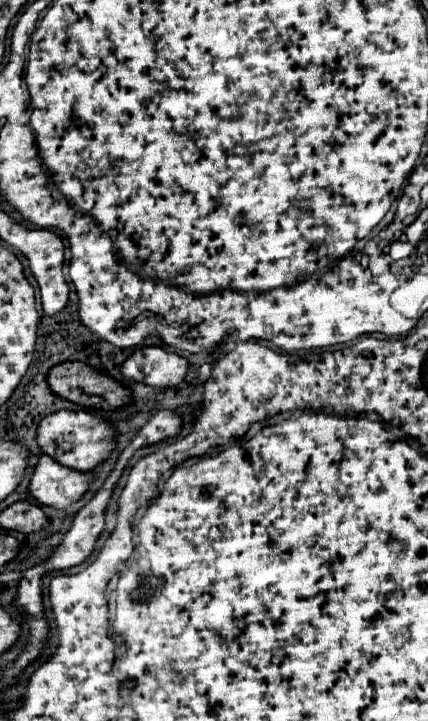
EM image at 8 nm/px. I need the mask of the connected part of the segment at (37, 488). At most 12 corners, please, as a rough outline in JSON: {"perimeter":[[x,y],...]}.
{"perimeter":[[40,455],[28,493],[66,509],[86,493],[90,473]]}

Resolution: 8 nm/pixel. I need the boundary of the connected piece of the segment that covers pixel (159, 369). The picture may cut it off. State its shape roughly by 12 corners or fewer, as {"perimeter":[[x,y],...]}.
{"perimeter":[[160,347],[136,349],[122,377],[174,387],[188,361]]}

